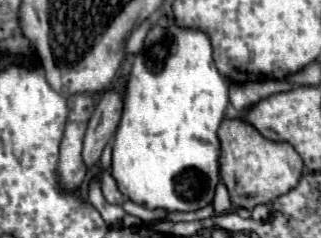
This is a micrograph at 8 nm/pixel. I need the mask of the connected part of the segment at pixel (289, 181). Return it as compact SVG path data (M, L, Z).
M225 116L221 122L221 128L219 128L219 140L221 140L221 180L225 182L225 186L229 190L231 202L237 206L253 210L257 204L271 204L275 198L279 198L279 196L287 194L291 188L295 188L295 184L301 178L303 160L295 152L295 148L289 142L273 142L273 140L263 138L255 126L251 126L249 122L245 122L241 118Z

